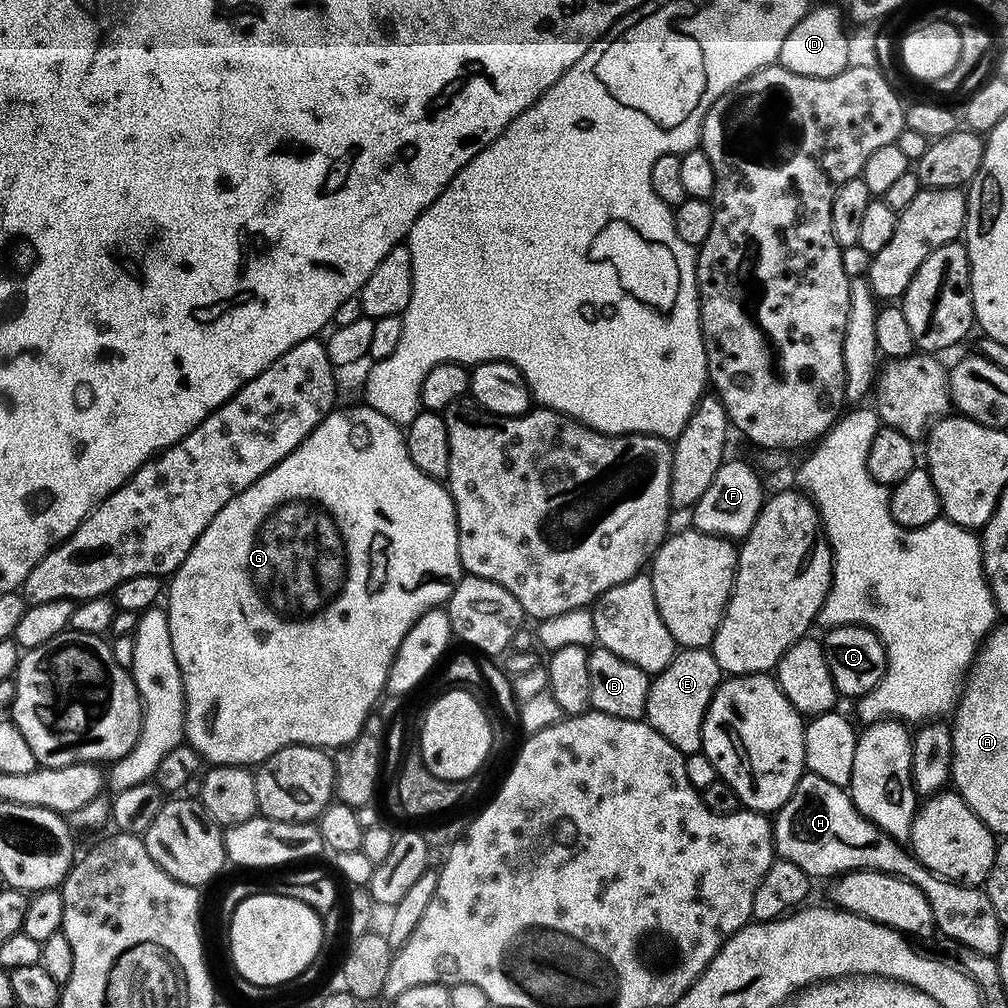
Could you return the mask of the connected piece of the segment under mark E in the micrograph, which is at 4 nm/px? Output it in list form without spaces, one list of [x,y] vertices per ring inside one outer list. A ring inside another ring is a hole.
[[[685,648],[677,651],[670,666],[651,677],[644,711],[646,723],[658,730],[658,734],[662,734],[662,738],[666,738],[666,742],[670,742],[670,746],[680,752],[691,754],[701,751],[706,710],[721,679],[718,662],[708,648]]]

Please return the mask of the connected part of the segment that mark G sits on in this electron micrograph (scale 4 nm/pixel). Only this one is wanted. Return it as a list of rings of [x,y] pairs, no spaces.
[[[361,406],[361,408],[339,408],[337,407],[329,412],[322,423],[289,456],[282,458],[282,462],[278,462],[278,466],[274,466],[269,472],[262,474],[262,478],[258,478],[258,482],[254,482],[249,488],[242,490],[242,494],[230,498],[230,502],[226,502],[226,506],[222,506],[222,510],[218,510],[218,514],[214,514],[210,526],[206,526],[206,530],[202,530],[198,542],[194,542],[194,546],[190,550],[188,557],[182,562],[182,566],[171,573],[170,581],[172,580],[172,585],[169,588],[167,585],[166,588],[166,600],[168,596],[166,611],[168,613],[168,625],[170,626],[170,642],[174,646],[174,658],[178,662],[178,670],[184,683],[184,719],[182,727],[188,731],[188,736],[186,736],[187,743],[191,744],[193,750],[207,761],[209,765],[239,764],[241,766],[259,766],[264,761],[270,759],[278,750],[289,748],[292,744],[311,744],[313,748],[336,750],[350,743],[362,730],[364,721],[373,715],[375,708],[372,707],[375,706],[376,699],[380,696],[380,691],[382,693],[385,691],[388,683],[388,671],[394,662],[398,646],[402,646],[402,638],[406,638],[410,626],[414,626],[416,619],[422,614],[426,614],[426,610],[447,605],[448,598],[454,594],[454,590],[460,581],[460,576],[458,575],[458,553],[456,550],[456,545],[458,544],[456,503],[452,501],[452,493],[448,491],[441,481],[422,474],[422,470],[418,470],[418,466],[414,466],[414,462],[410,462],[410,454],[406,450],[406,442],[404,441],[401,425],[390,422],[390,418],[378,414],[378,410],[367,406]]]

